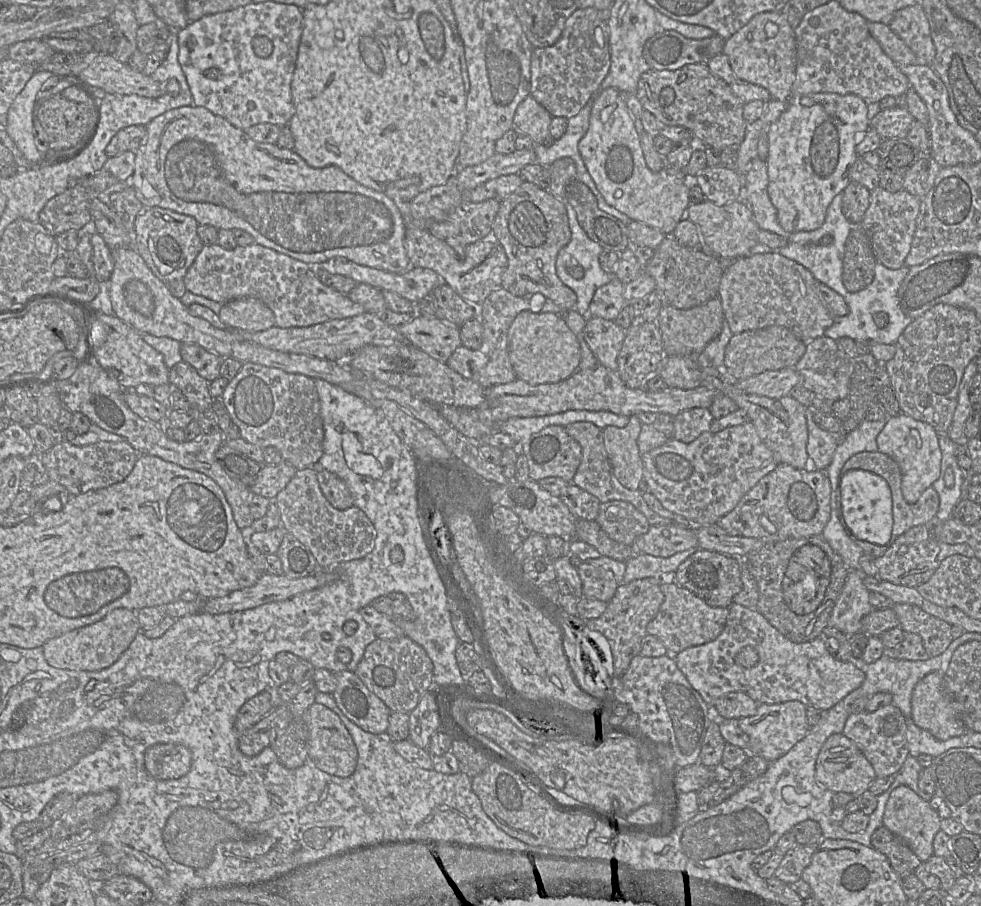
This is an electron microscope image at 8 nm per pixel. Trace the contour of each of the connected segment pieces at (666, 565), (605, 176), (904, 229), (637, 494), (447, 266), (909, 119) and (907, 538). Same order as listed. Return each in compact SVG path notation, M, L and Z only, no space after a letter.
M688 549L666 558L639 553L626 562L625 575L619 584L647 577L672 577L678 566L698 549Z
M606 88L594 95L589 128L580 140L578 149L592 180L607 204L627 215L632 221L656 228L666 236L672 235L677 224L685 218L690 205L689 188L693 180L687 179L685 172L673 172L667 167L659 172L648 168L624 95L617 89Z
M878 186L871 191L869 207L858 225L868 236L877 261L885 267L895 270L905 265L917 226L920 201L905 189L889 192Z
M579 421L568 424L565 431L573 437L582 448L582 461L573 477L572 483L589 492L601 503L611 500L621 500L631 503L638 509L652 526L673 524L669 519L655 513L645 502L643 493L639 490L630 490L624 487L614 475L607 452L604 447L603 430L591 422Z
M408 225L405 247L410 267L433 270L457 294L476 307L479 307L491 292L502 287L502 276L507 269L508 259L504 248L491 237L466 246L464 259L460 259L454 248L433 236L428 228Z
M893 107L880 110L870 120L870 128L875 130L882 140L906 137L915 122L908 109Z
M933 523L910 528L901 534L883 555L875 559L878 577L896 585L912 588L926 583L939 566L937 561L938 543L933 533Z

